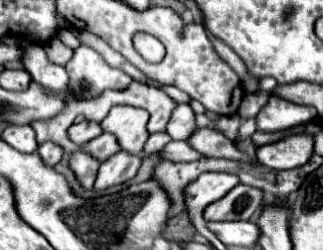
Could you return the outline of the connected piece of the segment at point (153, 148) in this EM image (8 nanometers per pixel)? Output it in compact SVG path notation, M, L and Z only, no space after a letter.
M167 132L151 134L144 146L143 151L146 155L159 153L164 148L164 146L171 140L172 138Z

